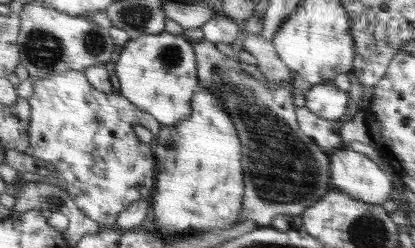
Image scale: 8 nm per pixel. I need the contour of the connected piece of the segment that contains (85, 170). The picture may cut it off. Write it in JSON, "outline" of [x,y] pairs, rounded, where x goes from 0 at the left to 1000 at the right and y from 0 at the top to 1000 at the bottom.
{"outline":[[[200,286],[120,302],[82,335],[82,379],[65,403],[75,435],[67,504],[72,621],[130,665],[159,734],[149,758],[169,782],[169,798],[207,871],[236,895],[241,911],[275,915],[294,851],[323,810],[357,798],[369,770],[378,698],[369,585],[337,569],[323,532],[323,504],[345,504],[369,524],[381,488],[289,375],[255,379],[229,359],[210,327]]]}

